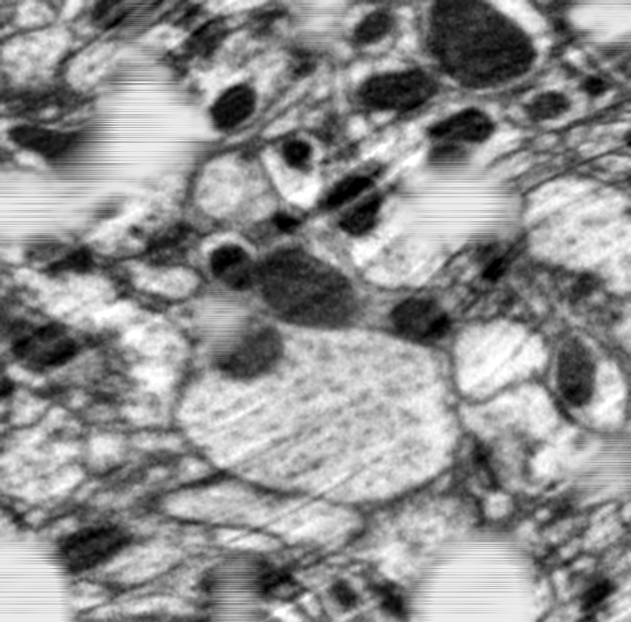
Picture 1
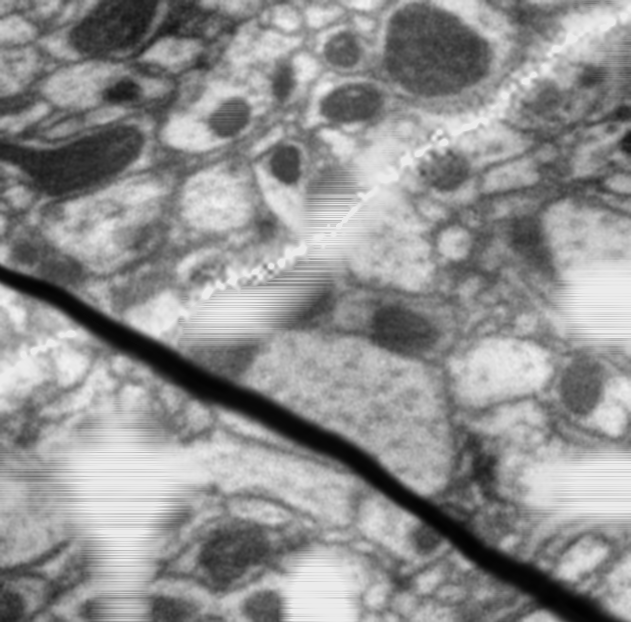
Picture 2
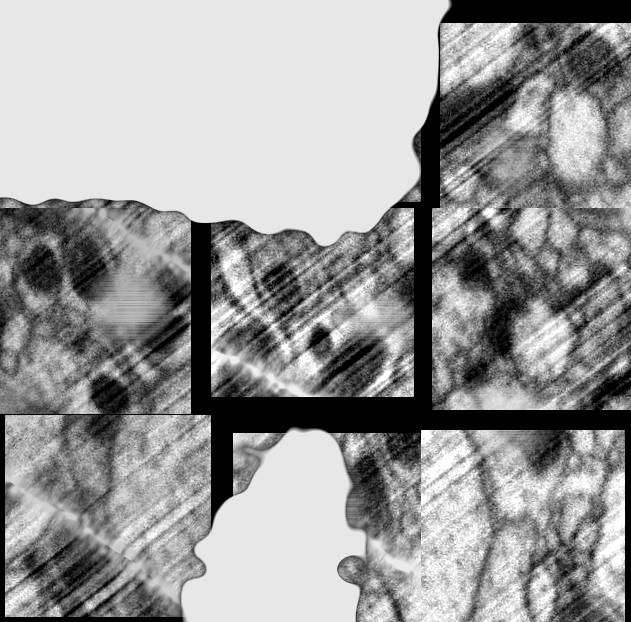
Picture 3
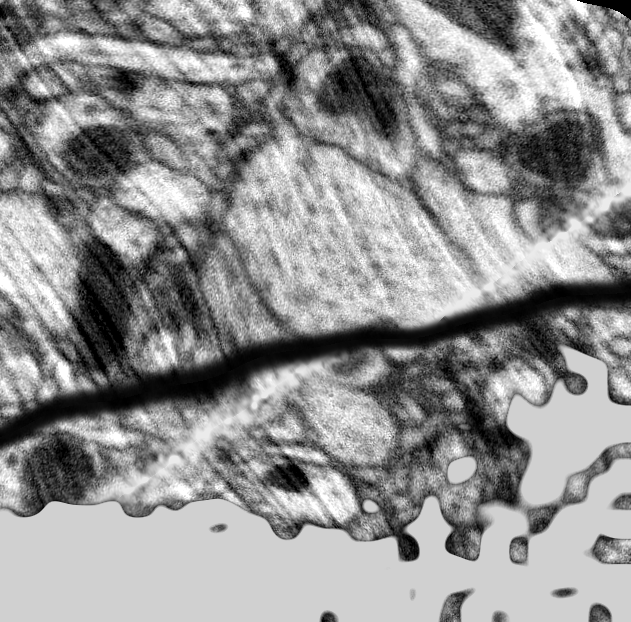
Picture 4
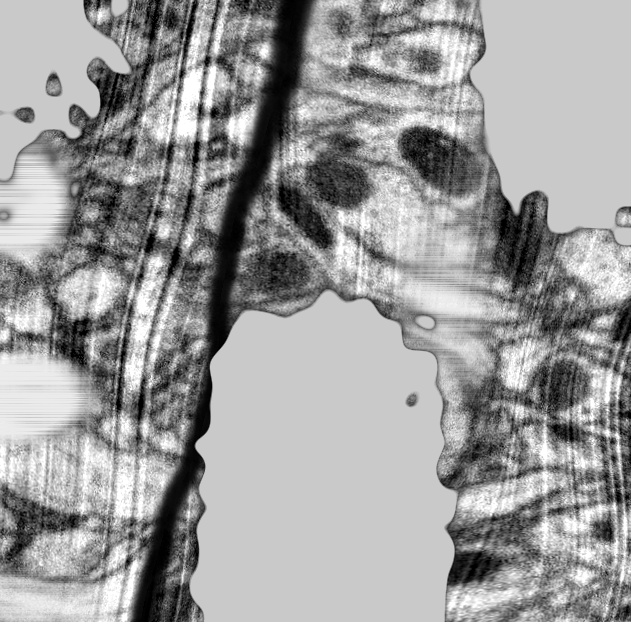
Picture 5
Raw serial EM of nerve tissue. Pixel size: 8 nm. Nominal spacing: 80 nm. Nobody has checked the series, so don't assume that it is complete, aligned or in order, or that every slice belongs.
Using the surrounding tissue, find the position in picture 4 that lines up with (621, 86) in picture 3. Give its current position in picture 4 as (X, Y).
(151, 137)

